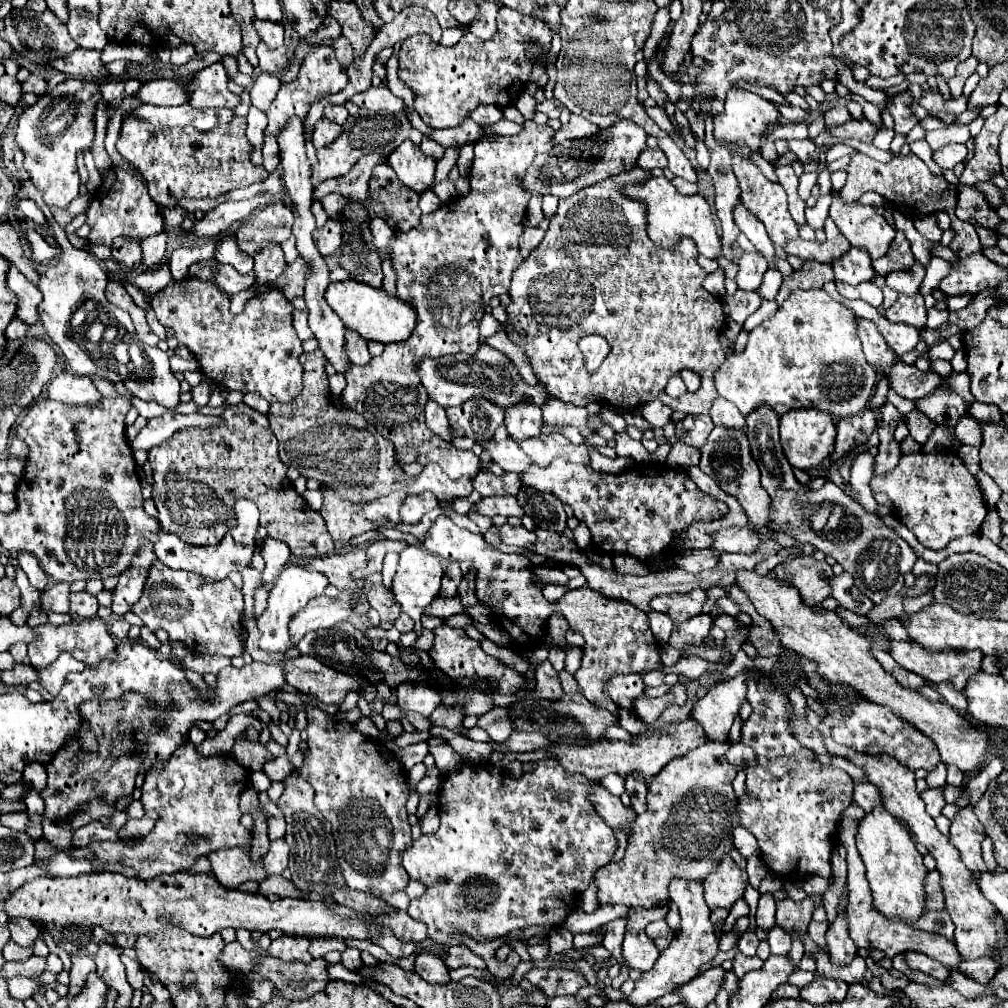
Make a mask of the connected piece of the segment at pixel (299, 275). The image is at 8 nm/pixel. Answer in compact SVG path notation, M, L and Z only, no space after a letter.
M298 257L286 267L286 271L278 277L274 287L280 287L286 299L304 297L304 275L308 275L308 263L304 263L304 259Z

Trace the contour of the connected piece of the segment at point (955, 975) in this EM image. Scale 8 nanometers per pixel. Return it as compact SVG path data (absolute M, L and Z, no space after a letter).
M952 969L948 979L951 979L952 987L967 999L979 998L990 988L990 984L978 984L974 980L963 976L958 969Z

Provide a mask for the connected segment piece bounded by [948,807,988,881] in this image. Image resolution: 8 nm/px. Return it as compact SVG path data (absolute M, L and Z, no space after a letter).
M964 807L958 811L958 815L952 819L948 837L950 843L958 847L962 863L970 869L972 881L978 881L980 875L988 871L988 867L982 861L982 849L980 849L980 843L986 837L986 833L980 821L976 819L972 807Z

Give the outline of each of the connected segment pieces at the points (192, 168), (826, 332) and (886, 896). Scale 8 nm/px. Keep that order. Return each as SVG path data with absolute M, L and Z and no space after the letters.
M124 115L118 153L142 175L150 197L162 205L172 207L182 197L218 197L228 191L248 187L264 181L264 167L250 163L250 143L246 141L246 127L214 127L212 131L196 131L194 127L156 127L136 115Z
M824 289L792 291L790 297L778 307L776 315L750 333L744 353L728 357L714 375L714 383L720 397L734 403L742 415L748 415L758 405L768 403L778 415L784 415L792 409L812 407L826 411L836 419L860 413L868 405L868 399L872 399L876 379L878 375L868 365L862 353L860 339L856 337L854 313L844 305L836 303Z
M876 805L858 825L856 847L866 865L866 879L872 889L874 909L888 919L916 921L924 911L924 877L922 855L916 851L914 841L902 821L894 819L890 811Z

